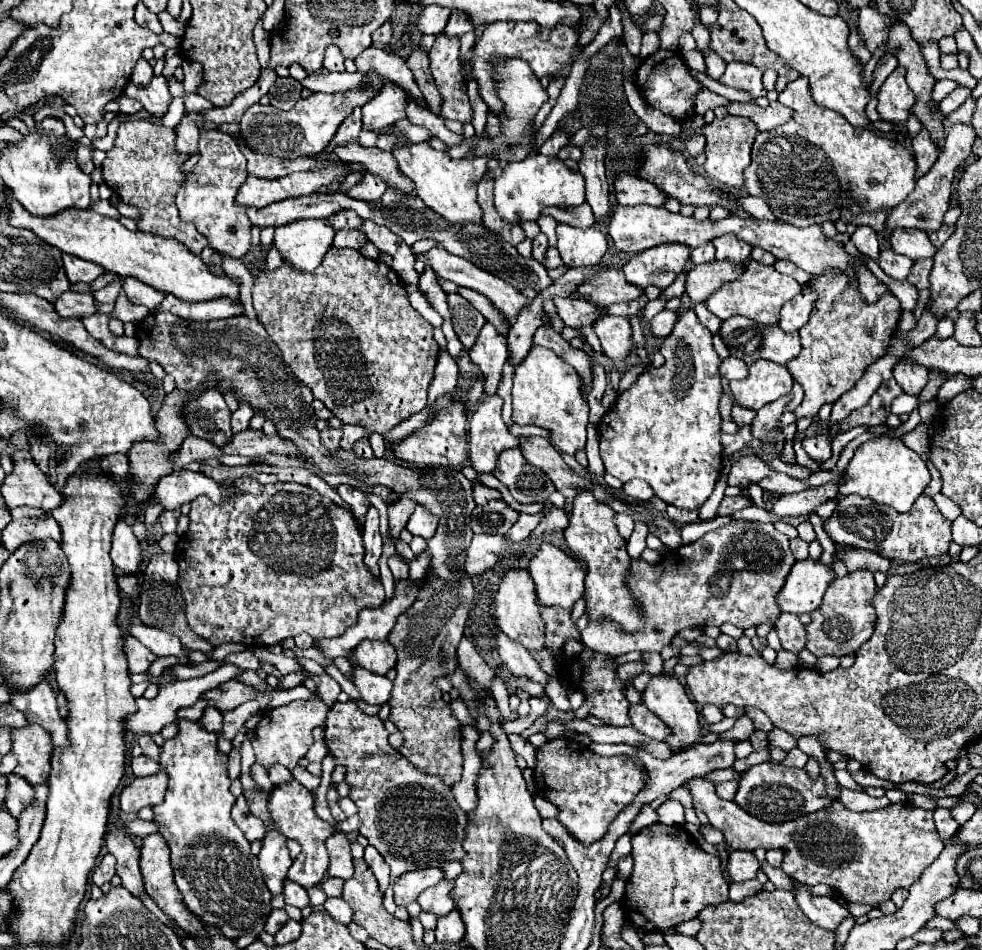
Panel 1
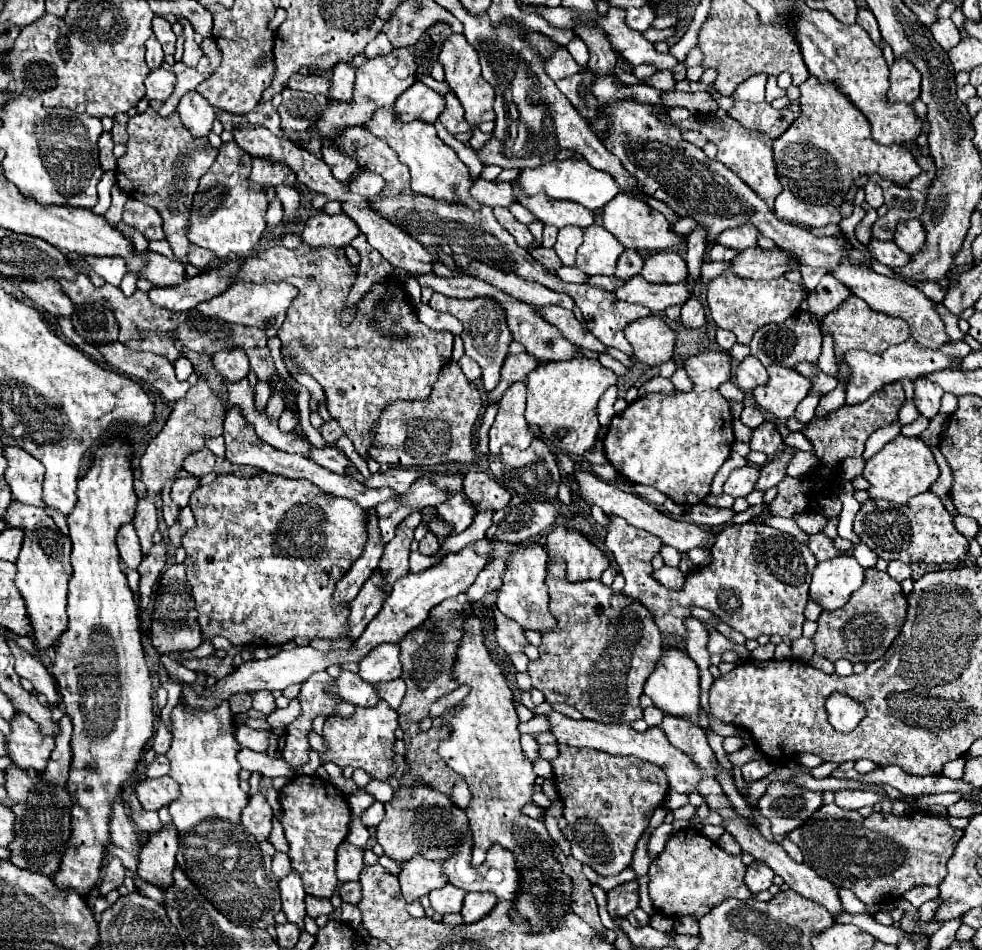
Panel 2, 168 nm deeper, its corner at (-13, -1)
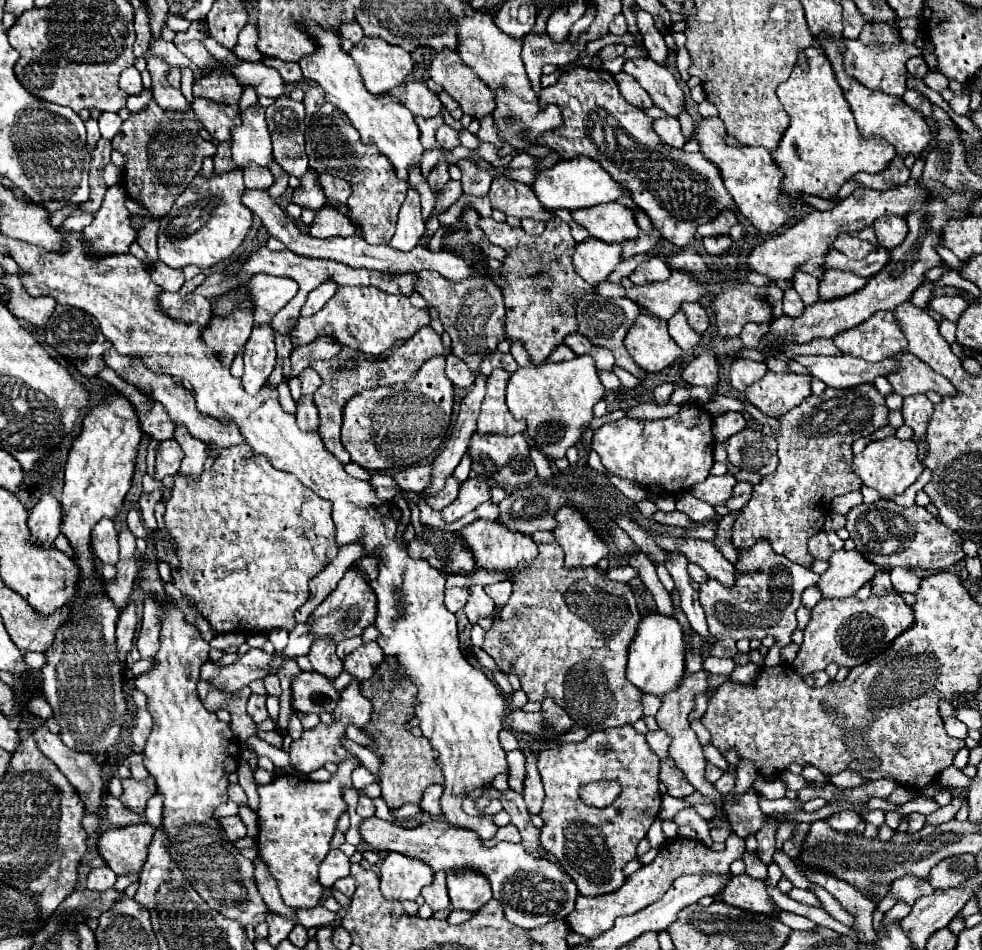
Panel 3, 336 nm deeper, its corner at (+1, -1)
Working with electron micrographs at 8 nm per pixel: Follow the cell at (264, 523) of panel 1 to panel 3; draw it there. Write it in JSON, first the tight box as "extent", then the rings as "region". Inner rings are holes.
{"extent":[164,443,338,635],"region":[[[242,443],[236,447],[226,447],[220,449],[214,465],[204,471],[198,479],[188,481],[180,475],[176,475],[174,487],[172,487],[172,497],[166,503],[166,513],[164,513],[164,523],[166,531],[172,535],[176,541],[176,559],[180,563],[178,569],[172,569],[172,581],[174,585],[182,591],[182,595],[190,597],[194,607],[200,611],[200,615],[210,623],[214,633],[246,633],[246,635],[256,635],[256,633],[268,633],[274,629],[286,629],[292,631],[296,625],[294,613],[300,609],[306,599],[308,599],[308,583],[312,577],[316,577],[338,553],[338,545],[334,545],[334,521],[332,521],[332,505],[318,497],[312,489],[306,489],[292,473],[282,473],[280,469],[272,467],[270,461],[250,449],[250,445]]]}

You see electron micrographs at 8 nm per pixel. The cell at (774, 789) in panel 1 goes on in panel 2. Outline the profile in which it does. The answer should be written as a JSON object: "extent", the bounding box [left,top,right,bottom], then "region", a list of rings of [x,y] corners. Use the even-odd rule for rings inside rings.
{"extent":[758,781,822,843],"region":[[[774,781],[758,801],[762,817],[770,819],[774,843],[780,843],[790,831],[798,829],[820,805],[822,793],[800,791],[794,783],[784,781]]]}

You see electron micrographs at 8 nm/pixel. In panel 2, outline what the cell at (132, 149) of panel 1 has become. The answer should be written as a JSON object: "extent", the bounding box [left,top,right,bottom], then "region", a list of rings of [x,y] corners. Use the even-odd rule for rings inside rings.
{"extent":[116,107,218,263],"region":[[[148,107],[144,113],[138,113],[128,121],[128,135],[130,139],[126,143],[126,155],[118,159],[116,183],[132,199],[138,199],[146,205],[158,203],[150,207],[154,207],[164,219],[166,241],[174,249],[174,255],[186,263],[190,241],[186,239],[184,229],[188,227],[192,197],[200,177],[216,161],[218,149],[210,145],[208,137],[190,135],[176,111],[170,117],[160,117]]]}

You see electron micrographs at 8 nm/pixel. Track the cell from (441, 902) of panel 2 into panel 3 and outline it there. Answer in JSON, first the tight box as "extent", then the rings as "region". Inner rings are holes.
{"extent":[422,873,450,911],"region":[[[434,873],[434,883],[422,889],[422,897],[434,911],[448,909],[450,899],[446,889],[446,873]]]}

